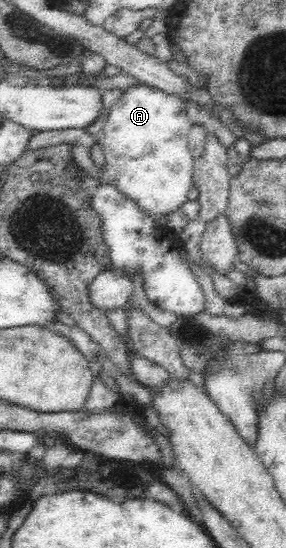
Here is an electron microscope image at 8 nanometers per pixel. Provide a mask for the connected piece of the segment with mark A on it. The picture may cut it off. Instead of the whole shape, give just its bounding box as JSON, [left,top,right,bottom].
[99,83,195,218]

